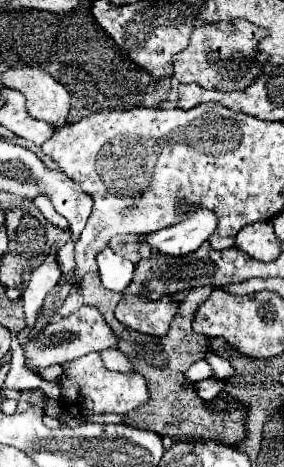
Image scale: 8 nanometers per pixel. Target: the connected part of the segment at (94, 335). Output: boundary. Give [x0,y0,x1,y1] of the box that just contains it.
[24,305,116,365]

